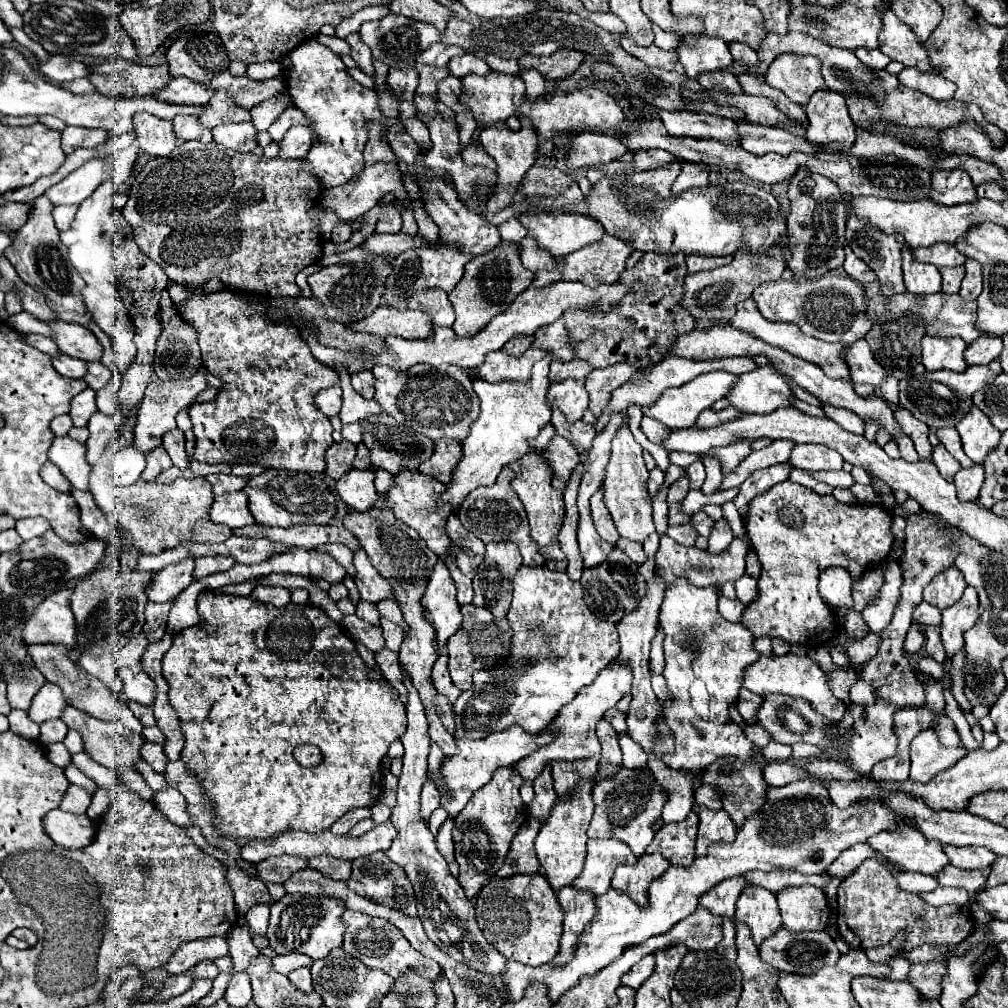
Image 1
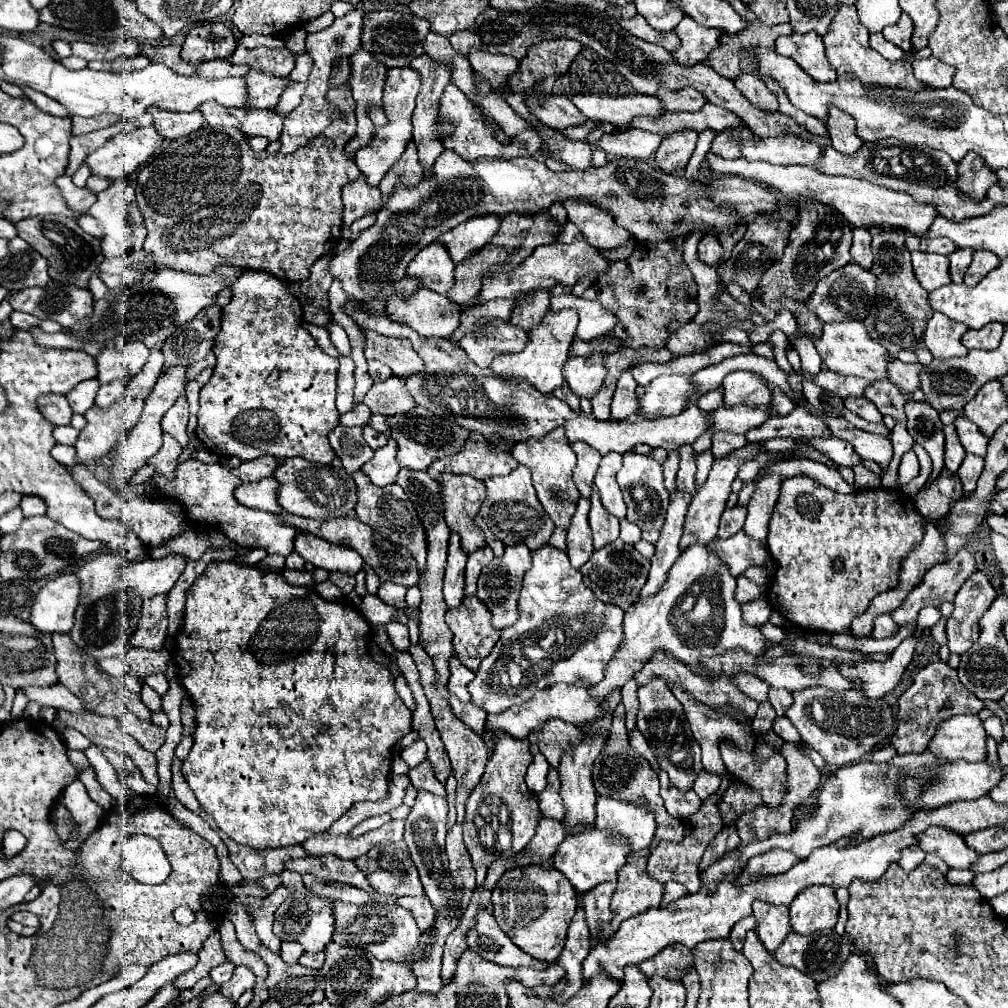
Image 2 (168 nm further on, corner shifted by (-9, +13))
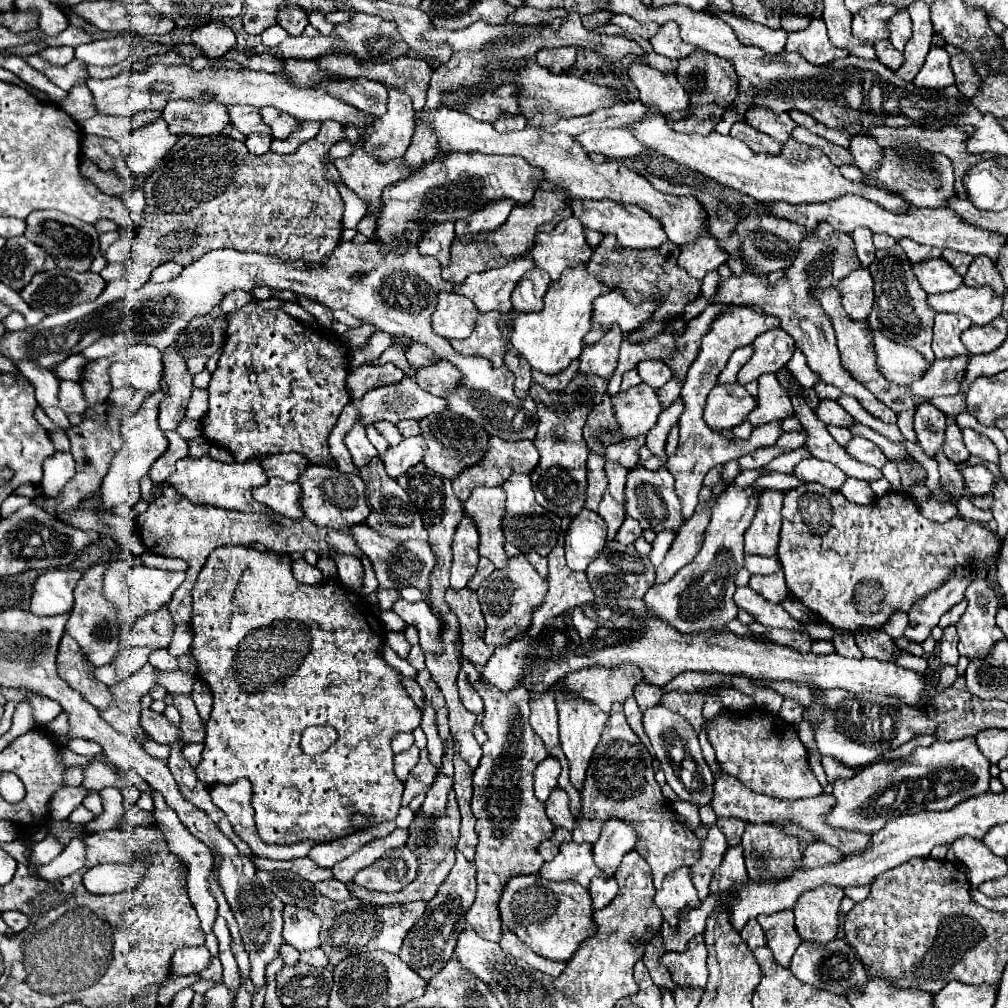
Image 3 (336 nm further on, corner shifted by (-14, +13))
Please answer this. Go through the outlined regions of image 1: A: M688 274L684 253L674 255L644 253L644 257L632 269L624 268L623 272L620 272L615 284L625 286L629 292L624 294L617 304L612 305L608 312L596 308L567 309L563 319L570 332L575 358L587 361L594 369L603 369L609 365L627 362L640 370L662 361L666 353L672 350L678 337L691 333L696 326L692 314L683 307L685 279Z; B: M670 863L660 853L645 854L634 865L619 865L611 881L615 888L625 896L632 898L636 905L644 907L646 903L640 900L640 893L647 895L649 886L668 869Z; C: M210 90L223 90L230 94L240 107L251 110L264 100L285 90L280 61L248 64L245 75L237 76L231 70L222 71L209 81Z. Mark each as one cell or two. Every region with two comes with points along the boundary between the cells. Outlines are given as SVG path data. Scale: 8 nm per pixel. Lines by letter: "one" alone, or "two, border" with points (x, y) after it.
A: one
B: one
C: two, border (245, 75), (255, 80), (282, 75)

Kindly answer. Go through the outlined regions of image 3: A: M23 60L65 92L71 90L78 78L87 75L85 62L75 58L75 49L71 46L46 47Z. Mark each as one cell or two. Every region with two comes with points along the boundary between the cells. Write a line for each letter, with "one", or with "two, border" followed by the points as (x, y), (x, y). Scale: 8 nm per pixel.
A: two, border (38, 55), (57, 65), (68, 63), (74, 56)

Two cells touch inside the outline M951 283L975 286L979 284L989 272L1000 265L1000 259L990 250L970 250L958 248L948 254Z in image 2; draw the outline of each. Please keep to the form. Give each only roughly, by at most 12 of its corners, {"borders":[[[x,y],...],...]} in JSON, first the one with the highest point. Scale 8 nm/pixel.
{"borders":[[[974,251],[948,254],[951,283],[963,283]],[[976,250],[963,283],[979,284],[998,268],[1000,259],[990,250]]]}

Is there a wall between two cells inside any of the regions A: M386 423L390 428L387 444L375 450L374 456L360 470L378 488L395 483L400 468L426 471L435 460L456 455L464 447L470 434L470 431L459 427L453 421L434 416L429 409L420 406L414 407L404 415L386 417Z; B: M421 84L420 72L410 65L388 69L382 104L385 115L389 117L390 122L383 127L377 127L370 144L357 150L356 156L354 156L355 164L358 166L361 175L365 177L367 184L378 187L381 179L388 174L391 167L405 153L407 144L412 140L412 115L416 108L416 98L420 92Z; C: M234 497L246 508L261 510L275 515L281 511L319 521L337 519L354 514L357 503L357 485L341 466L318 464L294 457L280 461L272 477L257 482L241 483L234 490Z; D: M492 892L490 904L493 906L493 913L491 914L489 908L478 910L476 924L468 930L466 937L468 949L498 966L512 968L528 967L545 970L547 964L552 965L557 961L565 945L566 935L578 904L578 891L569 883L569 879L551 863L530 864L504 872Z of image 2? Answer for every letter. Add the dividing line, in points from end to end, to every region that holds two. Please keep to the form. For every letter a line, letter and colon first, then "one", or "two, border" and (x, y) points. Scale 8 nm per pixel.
A: two, border (388, 439), (391, 438), (396, 444), (395, 459), (400, 467)
B: one
C: two, border (272, 476), (278, 484), (276, 500), (282, 510)
D: two, border (492, 914), (498, 927), (519, 948), (537, 959), (541, 959), (546, 964)

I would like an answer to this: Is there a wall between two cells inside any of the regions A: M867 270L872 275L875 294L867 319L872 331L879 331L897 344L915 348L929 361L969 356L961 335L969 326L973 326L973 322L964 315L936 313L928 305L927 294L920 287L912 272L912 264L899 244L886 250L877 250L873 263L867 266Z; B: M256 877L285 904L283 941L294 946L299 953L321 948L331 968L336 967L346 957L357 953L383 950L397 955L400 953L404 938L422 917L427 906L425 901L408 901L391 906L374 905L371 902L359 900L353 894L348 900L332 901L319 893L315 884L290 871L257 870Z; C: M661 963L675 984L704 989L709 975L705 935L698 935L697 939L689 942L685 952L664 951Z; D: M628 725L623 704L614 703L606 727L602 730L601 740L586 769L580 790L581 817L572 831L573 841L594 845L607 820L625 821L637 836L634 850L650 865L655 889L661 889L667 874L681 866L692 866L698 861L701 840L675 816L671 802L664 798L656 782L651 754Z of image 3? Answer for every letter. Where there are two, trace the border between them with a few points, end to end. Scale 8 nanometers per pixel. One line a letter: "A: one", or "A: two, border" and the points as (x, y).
A: two, border (937, 313), (934, 316), (932, 341), (930, 344), (935, 358)
B: two, border (285, 905), (292, 904), (307, 908), (315, 914), (321, 922), (318, 935), (320, 947)
C: one
D: one

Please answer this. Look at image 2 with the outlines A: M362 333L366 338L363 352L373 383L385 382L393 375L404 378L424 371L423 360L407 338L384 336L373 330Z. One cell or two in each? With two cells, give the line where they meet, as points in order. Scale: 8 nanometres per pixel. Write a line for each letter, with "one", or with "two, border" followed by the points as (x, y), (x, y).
A: two, border (368, 361), (370, 359), (381, 361), (393, 374)

